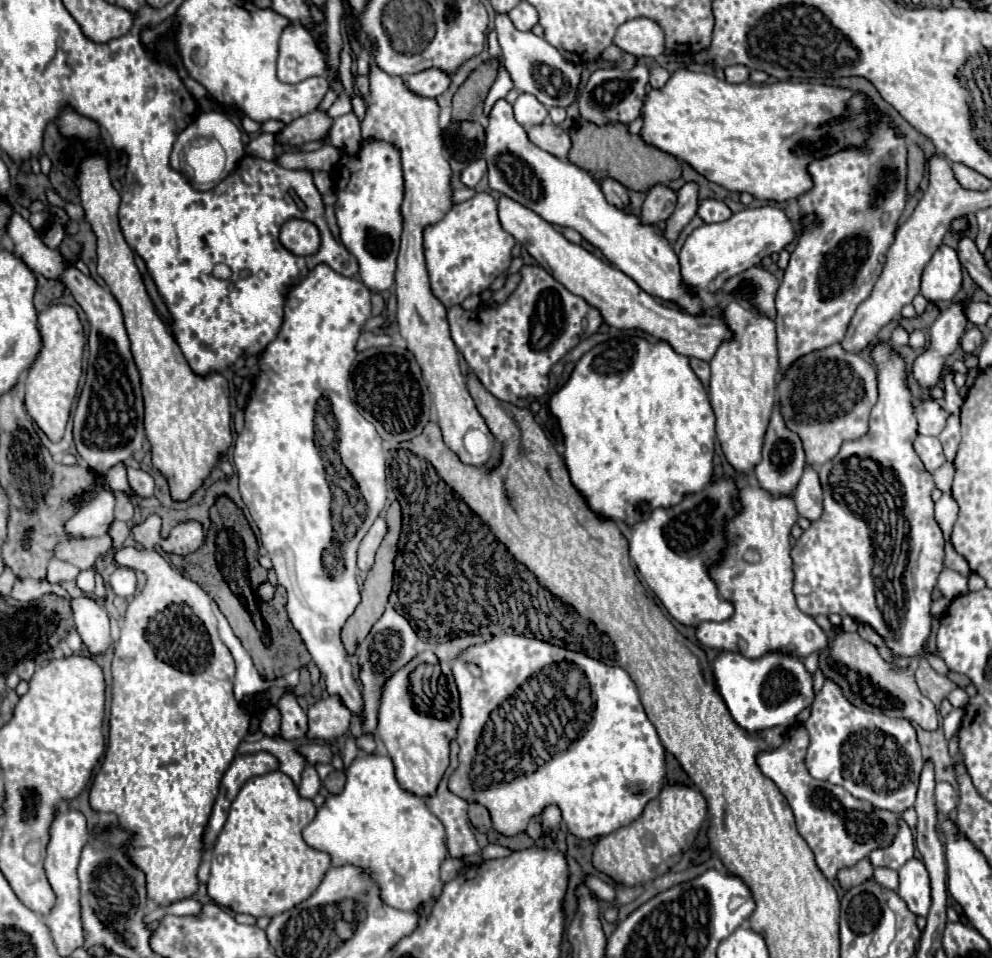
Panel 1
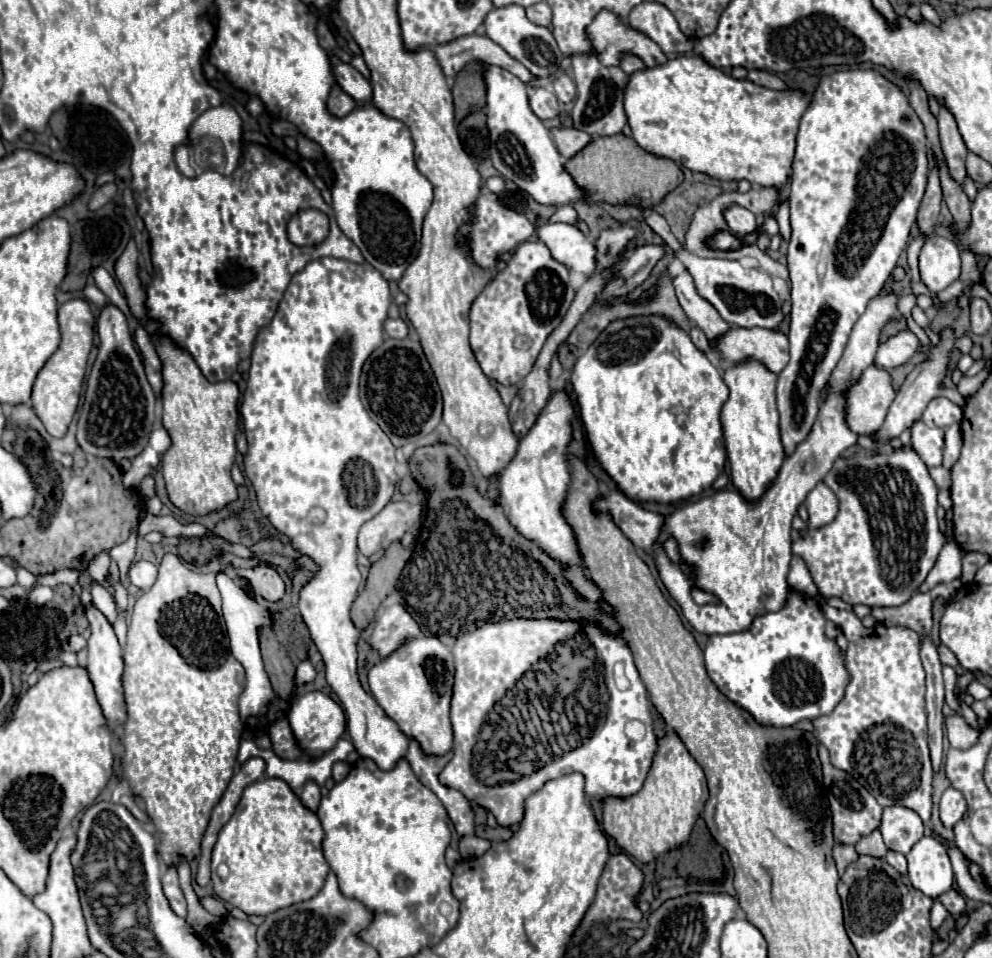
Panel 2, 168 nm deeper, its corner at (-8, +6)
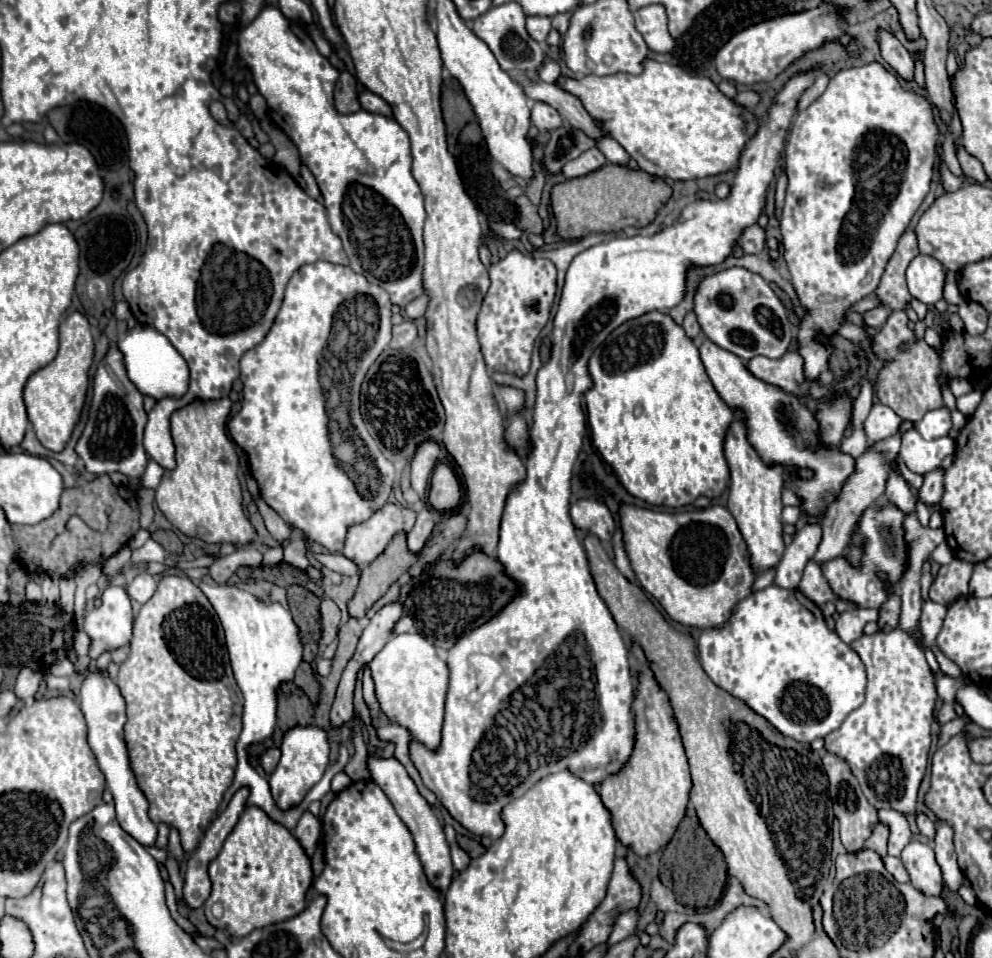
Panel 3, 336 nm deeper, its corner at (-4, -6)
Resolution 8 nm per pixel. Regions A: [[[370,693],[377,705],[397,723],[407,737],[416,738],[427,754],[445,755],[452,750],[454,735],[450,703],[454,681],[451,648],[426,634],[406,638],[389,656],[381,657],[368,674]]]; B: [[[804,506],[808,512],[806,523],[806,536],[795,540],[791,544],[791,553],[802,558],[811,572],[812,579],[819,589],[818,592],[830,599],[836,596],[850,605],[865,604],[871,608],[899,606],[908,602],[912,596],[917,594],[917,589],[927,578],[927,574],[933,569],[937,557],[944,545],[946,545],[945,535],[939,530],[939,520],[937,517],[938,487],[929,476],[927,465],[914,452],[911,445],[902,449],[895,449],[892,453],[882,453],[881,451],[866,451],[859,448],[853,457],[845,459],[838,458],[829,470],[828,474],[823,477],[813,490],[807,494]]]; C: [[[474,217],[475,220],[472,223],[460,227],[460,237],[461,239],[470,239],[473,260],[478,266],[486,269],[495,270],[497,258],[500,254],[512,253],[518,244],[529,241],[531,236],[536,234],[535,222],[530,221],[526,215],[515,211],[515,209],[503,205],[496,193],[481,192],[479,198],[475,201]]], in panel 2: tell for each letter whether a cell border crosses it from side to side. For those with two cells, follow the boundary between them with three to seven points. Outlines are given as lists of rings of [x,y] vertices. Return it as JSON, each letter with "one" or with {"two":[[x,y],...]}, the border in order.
{"A":"one","B":{"two":[[821,481],[833,492],[838,500],[836,516],[821,527],[807,528]]},"C":"one"}

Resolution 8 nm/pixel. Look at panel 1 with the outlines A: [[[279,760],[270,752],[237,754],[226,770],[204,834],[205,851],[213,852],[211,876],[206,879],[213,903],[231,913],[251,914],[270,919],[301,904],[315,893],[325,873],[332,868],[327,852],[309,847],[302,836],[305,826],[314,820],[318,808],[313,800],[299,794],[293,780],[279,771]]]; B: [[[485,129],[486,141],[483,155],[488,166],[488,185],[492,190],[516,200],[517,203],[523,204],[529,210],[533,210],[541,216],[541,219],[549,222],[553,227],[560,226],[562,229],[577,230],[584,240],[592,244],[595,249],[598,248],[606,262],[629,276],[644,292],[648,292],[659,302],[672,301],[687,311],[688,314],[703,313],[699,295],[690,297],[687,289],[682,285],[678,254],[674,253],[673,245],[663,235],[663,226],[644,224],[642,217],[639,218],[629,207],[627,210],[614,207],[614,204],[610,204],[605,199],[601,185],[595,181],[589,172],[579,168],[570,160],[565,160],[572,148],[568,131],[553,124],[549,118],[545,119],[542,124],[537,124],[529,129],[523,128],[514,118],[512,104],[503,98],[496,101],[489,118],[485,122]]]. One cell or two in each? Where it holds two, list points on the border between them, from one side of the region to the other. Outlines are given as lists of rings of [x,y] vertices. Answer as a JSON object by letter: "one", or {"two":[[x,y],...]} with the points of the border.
{"A":{"two":[[277,769],[253,775],[240,788],[230,803],[226,820],[210,846],[210,850]]},"B":{"two":[[526,129],[526,136],[532,143],[564,160]]}}

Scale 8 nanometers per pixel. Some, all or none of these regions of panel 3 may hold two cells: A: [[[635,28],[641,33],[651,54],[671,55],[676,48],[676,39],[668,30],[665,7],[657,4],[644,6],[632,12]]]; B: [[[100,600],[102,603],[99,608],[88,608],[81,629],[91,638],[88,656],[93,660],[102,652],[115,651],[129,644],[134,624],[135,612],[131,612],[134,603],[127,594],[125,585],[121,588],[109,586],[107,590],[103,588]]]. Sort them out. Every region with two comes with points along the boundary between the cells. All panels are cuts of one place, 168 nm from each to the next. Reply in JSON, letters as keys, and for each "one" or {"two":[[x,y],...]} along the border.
{"A":"one","B":"one"}

